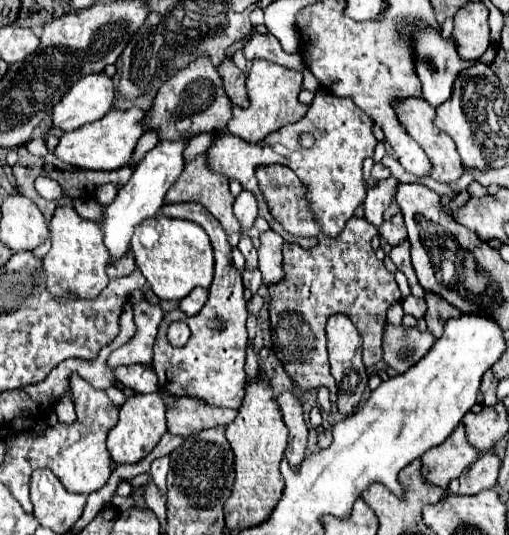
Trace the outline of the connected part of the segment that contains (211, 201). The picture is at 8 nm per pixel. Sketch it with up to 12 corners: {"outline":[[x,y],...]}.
{"outline":[[203,155],[189,161],[165,203],[201,203],[225,229],[239,233],[235,197]]}

